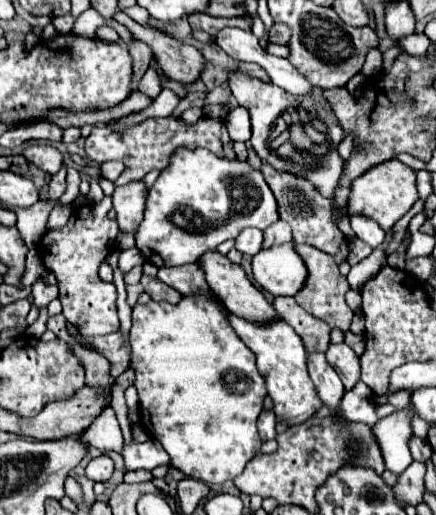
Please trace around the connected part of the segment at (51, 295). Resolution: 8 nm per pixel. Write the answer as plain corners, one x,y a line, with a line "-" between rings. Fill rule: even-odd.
39,280
39,282
35,282
35,284
31,286
33,304
35,304
37,308
47,308
47,304
57,298
57,292
59,292
57,286
49,286
49,284
45,284
43,280

